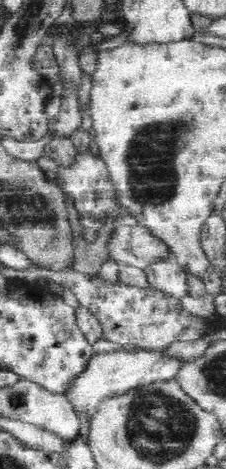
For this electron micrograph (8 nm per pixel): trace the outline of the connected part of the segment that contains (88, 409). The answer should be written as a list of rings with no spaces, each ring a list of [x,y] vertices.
[[[121,349],[114,352],[95,353],[88,364],[88,368],[80,374],[75,385],[66,393],[66,396],[68,396],[68,400],[72,401],[78,416],[80,413],[86,413],[91,418],[101,399],[108,395],[124,393],[132,390],[132,388],[137,388],[137,386],[176,379],[176,374],[180,372],[184,364],[186,362],[182,362],[180,358],[168,356],[163,351],[157,350],[136,349],[134,352],[129,352]]]

